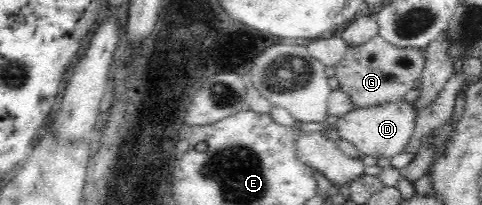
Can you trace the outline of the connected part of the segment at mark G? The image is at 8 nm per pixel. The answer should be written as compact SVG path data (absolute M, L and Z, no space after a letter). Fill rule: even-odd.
M377 34L362 45L348 47L334 68L334 76L340 91L350 97L354 109L368 108L404 99L414 80L421 76L424 65L422 49L393 47Z

